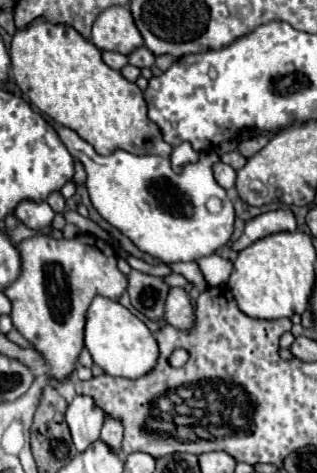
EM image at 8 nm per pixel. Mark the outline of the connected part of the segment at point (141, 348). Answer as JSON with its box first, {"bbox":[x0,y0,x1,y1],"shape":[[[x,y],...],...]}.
{"bbox":[85,297,159,379],"shape":[[[95,297],[89,305],[85,323],[85,347],[89,349],[95,365],[99,365],[111,377],[139,379],[151,373],[159,359],[159,345],[149,327],[121,303],[107,297]]]}

